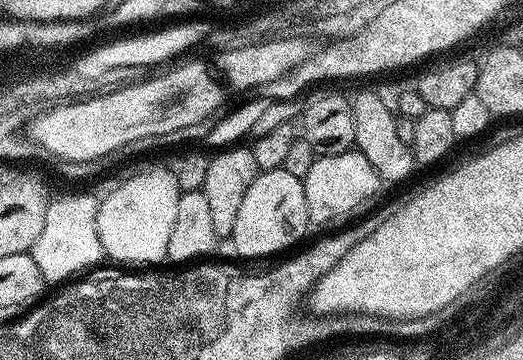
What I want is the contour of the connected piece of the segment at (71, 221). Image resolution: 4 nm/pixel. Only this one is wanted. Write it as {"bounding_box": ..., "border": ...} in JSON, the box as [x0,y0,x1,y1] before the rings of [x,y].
{"bounding_box":[29,193,105,282],"border":[[[75,193],[72,197],[59,197],[50,202],[45,211],[45,219],[35,244],[29,252],[37,263],[37,271],[43,276],[44,282],[63,281],[99,260],[105,254],[101,247],[101,239],[97,235],[97,215],[99,201],[87,193]]]}

